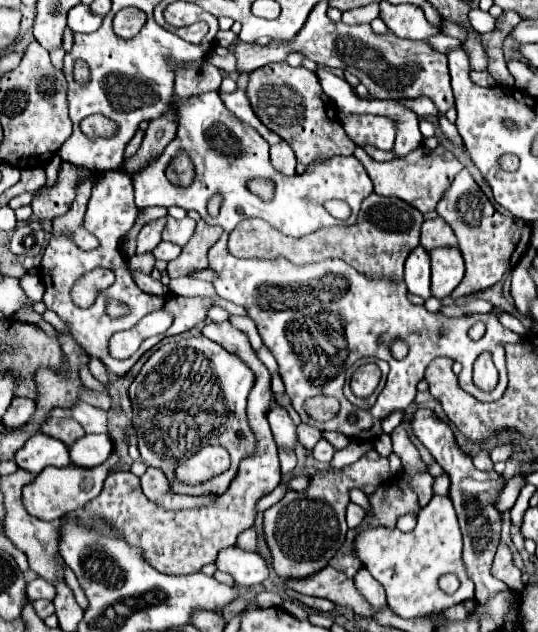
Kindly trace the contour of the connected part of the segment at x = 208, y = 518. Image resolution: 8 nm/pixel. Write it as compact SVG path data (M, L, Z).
M229 320L219 322L219 324L205 324L201 334L205 338L221 344L225 350L237 354L255 372L257 380L249 394L247 416L249 416L249 424L257 438L257 446L259 446L257 454L251 458L245 458L241 462L239 472L233 478L233 482L229 484L227 492L223 496L219 496L215 506L211 506L211 508L167 512L143 496L139 477L129 470L117 470L109 473L101 494L93 502L89 502L87 506L83 506L77 512L69 512L69 516L67 516L69 520L71 518L79 520L85 526L99 530L105 536L119 536L129 546L141 548L145 560L157 572L171 574L171 576L193 574L193 572L199 572L203 566L213 564L215 556L221 548L233 546L239 532L253 526L257 500L261 496L269 494L271 490L275 490L281 482L277 444L275 444L273 434L267 424L267 410L269 410L269 400L271 400L271 376L269 376L267 368L261 364L255 350L251 348L247 334L233 328L233 324Z

